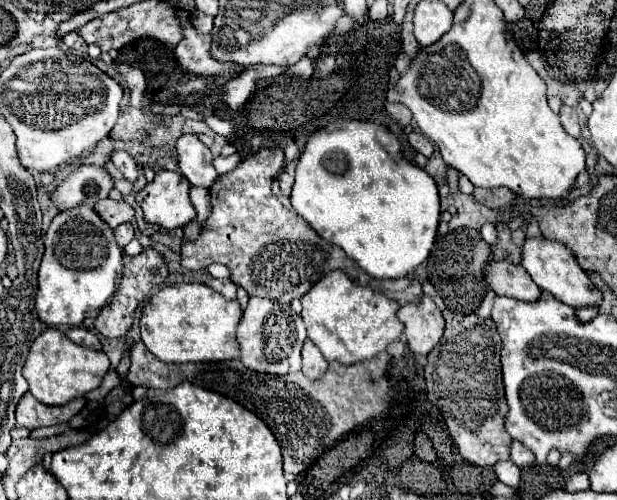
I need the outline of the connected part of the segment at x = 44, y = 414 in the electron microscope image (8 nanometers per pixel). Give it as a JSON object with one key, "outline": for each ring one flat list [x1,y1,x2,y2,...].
{"outline":[[26,393,16,407,16,427,36,429,36,427,66,423,84,407,84,403,86,399,74,399,60,407,48,407,38,403,30,393]]}

